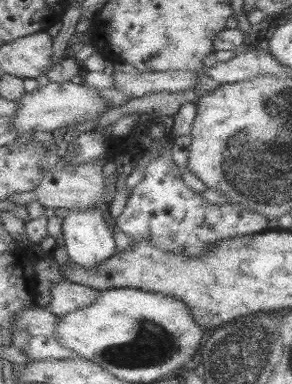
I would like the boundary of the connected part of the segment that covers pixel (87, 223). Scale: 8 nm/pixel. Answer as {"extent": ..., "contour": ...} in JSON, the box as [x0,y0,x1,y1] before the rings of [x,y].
{"extent":[61,207,116,269],"contour":[[[95,207],[70,211],[63,218],[61,234],[70,264],[89,269],[104,264],[116,253],[113,234],[103,214]]]}

